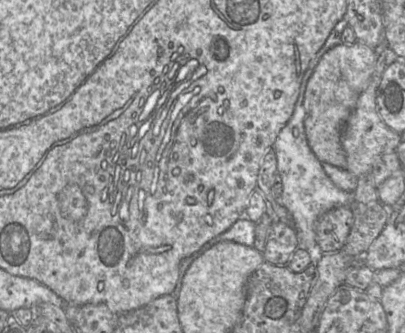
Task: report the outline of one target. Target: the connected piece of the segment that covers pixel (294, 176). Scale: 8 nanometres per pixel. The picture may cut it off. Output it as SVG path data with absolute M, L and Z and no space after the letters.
M338 23L333 28L322 48L310 61L309 67L302 79L300 93L293 114L278 134L272 147L277 157L277 171L281 176L283 185L280 203L292 215L295 223L294 229L298 238L298 248L304 249L308 253L309 248L313 248L317 244L315 230L318 219L331 209L357 203L353 199L352 192L347 192L337 187L326 174L322 163L308 144L304 126L305 109L303 101L306 84L321 57L332 47L343 44L341 33L345 25L345 23Z

